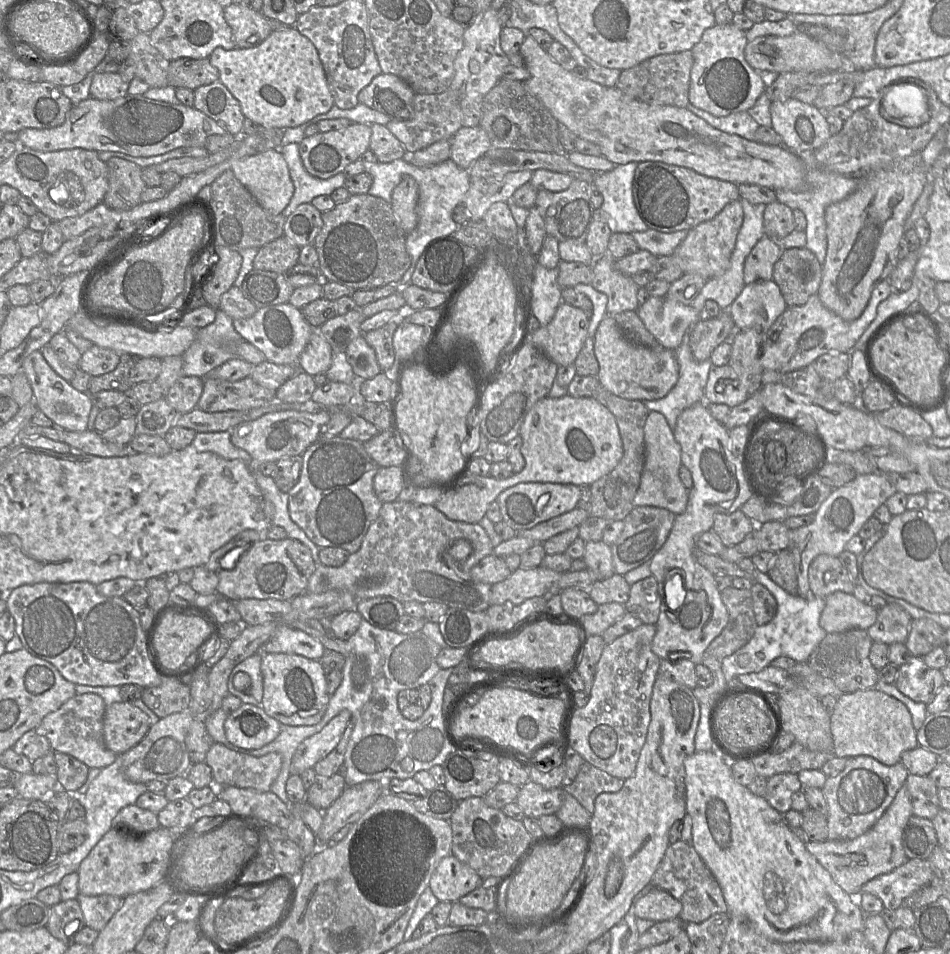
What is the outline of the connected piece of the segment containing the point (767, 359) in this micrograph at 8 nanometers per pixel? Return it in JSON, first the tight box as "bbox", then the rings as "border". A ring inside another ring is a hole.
{"bbox":[760,279,892,373],"border":[[[887,279],[881,281],[872,291],[863,313],[855,320],[846,321],[825,307],[817,293],[806,303],[788,306],[786,310],[766,329],[760,350],[760,364],[763,369],[780,373],[790,372],[812,364],[825,353],[849,353],[877,315],[878,305],[889,297],[892,287]]]}

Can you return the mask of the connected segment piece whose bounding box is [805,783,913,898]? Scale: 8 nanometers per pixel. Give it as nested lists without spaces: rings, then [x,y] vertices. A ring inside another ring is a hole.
[[[905,783],[880,819],[864,834],[852,840],[808,842],[805,847],[830,873],[838,886],[847,894],[857,898],[865,883],[891,872],[906,861],[902,846],[902,835],[912,815],[911,799]]]

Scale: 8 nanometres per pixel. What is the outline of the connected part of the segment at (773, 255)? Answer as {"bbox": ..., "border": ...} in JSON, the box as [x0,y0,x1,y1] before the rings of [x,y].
{"bbox":[743,236,783,285],"border":[[[769,236],[761,238],[745,259],[743,266],[745,285],[758,280],[771,280],[774,264],[783,249],[779,241]]]}

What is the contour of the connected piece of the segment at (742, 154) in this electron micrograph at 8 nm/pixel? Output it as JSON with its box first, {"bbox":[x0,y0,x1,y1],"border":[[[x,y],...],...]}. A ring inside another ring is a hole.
{"bbox":[519,35,805,190],"border":[[[526,35],[519,53],[523,58],[524,67],[530,73],[530,78],[524,81],[527,90],[541,101],[559,125],[565,126],[578,138],[598,145],[602,156],[615,165],[658,161],[686,167],[708,177],[736,184],[757,184],[773,190],[797,190],[805,182],[804,162],[795,152],[783,145],[750,141],[714,128],[687,108],[650,105],[630,98],[617,87],[602,86],[588,78],[580,79],[572,71],[565,70],[556,63],[529,35]]]}

